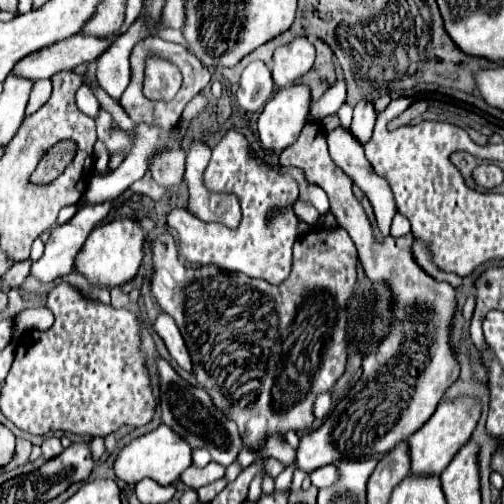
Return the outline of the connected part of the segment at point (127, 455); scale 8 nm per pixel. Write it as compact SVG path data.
M160 424L156 430L132 440L122 448L114 462L114 472L122 482L136 484L142 478L152 478L158 484L172 484L180 478L180 474L192 466L192 448L186 440L182 440L176 432L172 432L166 424Z

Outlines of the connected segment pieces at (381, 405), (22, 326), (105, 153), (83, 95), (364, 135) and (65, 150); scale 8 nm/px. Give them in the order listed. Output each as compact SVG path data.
M306 124L298 140L280 154L280 166L294 166L304 172L308 184L320 186L330 198L330 210L358 248L358 260L372 284L384 282L392 294L390 330L374 352L362 360L362 376L342 398L318 430L302 434L296 450L298 468L312 472L338 460L354 460L370 454L386 454L400 440L410 438L434 414L444 392L458 380L460 364L450 344L450 324L456 314L456 290L446 282L430 278L412 258L412 234L404 238L384 238L378 242L372 226L352 194L352 180L332 164L324 130Z
M38 308L38 310L24 310L15 317L12 340L22 339L26 332L32 330L48 330L54 322L54 316L48 308Z
M96 142L94 145L93 155L94 155L95 172L104 173L108 168L108 162L109 162L109 151L107 150L106 146L104 146L102 142Z
M86 84L78 90L78 94L76 94L76 104L78 104L80 112L84 112L84 114L90 116L90 118L96 118L98 112L100 112L100 102L98 102L98 98L94 96L94 92L90 90L90 86L86 86Z
M360 102L354 108L354 120L350 126L352 136L356 136L356 140L360 144L366 144L372 136L374 130L374 122L376 122L376 112L374 112L374 104L370 102Z
M58 142L56 146L52 146L44 158L40 160L36 172L32 172L30 176L30 182L32 184L50 184L52 180L56 180L64 168L72 162L72 156L74 156L74 144L72 142Z

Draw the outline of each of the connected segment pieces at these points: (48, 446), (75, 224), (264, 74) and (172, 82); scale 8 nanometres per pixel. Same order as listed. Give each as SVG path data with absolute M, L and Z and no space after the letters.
M48 438L44 444L42 444L42 456L46 458L46 460L52 460L52 458L56 458L60 452L62 452L64 448L62 448L62 444L60 444L60 440L58 438Z
M102 202L102 204L86 204L84 208L80 208L80 212L76 212L76 216L62 224L62 226L56 226L50 234L50 240L46 242L46 250L44 250L44 256L32 264L32 276L36 276L40 282L52 282L60 276L66 276L70 272L74 272L74 260L76 260L76 254L80 252L82 244L86 242L88 234L94 230L94 226L98 222L102 222L110 210L112 210L112 202Z
M252 62L242 72L238 90L236 90L236 104L246 112L260 112L264 104L270 100L274 90L274 82L270 76L270 68L264 62Z
M158 54L146 56L146 68L144 68L144 96L148 100L172 100L182 84L180 70L160 58Z

